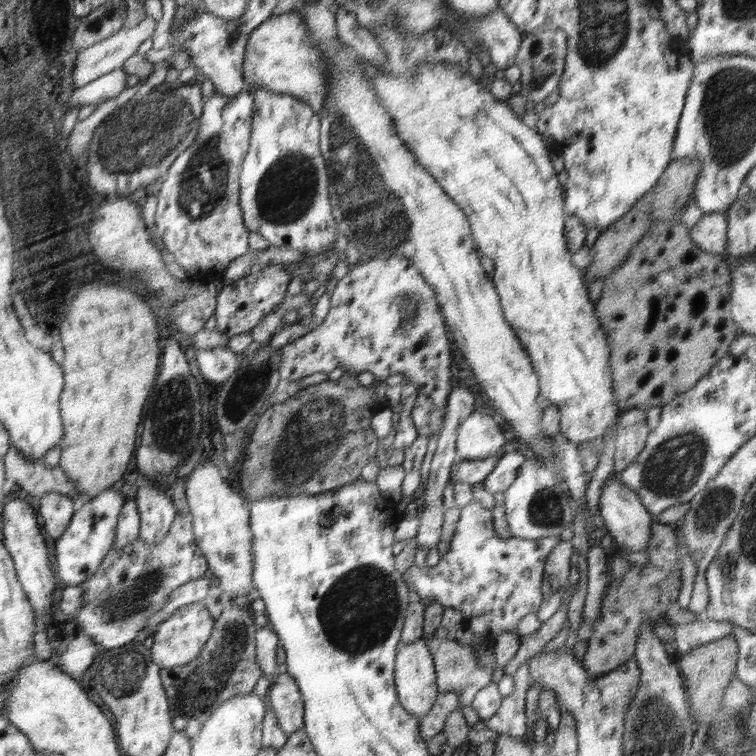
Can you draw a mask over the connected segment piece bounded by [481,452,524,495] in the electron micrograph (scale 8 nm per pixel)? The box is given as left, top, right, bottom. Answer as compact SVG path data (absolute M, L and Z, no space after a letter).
M520 452L504 453L496 462L497 465L492 472L486 475L481 486L492 495L498 492L504 493L516 478L522 462L524 462L524 456Z

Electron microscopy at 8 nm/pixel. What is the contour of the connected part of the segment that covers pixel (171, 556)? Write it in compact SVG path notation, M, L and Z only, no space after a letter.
M176 512L175 516L168 533L158 545L146 545L138 535L122 549L112 546L94 574L79 584L84 603L75 615L85 635L94 638L96 626L100 628L102 624L124 620L134 622L136 618L142 618L138 626L140 632L140 628L146 626L146 620L166 606L173 590L204 575L208 563L192 532L192 515Z

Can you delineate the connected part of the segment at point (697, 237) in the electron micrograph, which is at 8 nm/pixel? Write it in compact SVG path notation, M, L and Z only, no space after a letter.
M724 212L704 213L689 234L702 250L719 256L726 251L728 220Z

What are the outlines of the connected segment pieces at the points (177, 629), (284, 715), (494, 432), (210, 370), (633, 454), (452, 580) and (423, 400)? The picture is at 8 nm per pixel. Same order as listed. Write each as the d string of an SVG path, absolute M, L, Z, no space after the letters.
M203 601L193 602L174 611L170 617L158 625L158 629L151 637L153 645L150 648L150 654L154 664L161 669L167 669L193 661L210 639L215 623L216 620L210 615L210 611Z
M288 673L277 675L266 699L272 705L278 725L286 736L303 728L304 703L294 677Z
M478 411L472 412L458 430L455 462L459 463L465 459L480 459L494 456L506 444L504 433L503 423L496 414L493 413L486 416Z
M196 347L196 360L200 372L209 384L220 385L237 372L241 362L249 356L240 357L228 347L214 347L210 350Z
M636 407L620 414L615 428L614 473L617 475L630 466L642 452L651 430L648 426L647 412Z
M471 501L461 509L461 515L456 523L456 530L450 542L450 548L442 556L436 566L418 569L410 566L402 575L406 586L419 594L420 599L430 605L432 601L442 603L444 608L456 608L466 618L482 618L482 622L474 622L474 630L482 634L482 638L498 637L502 632L518 634L518 623L524 616L536 613L544 600L542 594L542 580L544 580L544 566L548 554L558 546L562 538L560 535L542 537L539 539L522 539L518 537L500 538L496 534L493 514L480 502Z
M398 255L374 257L367 263L351 267L348 274L338 280L330 297L329 313L322 324L282 347L280 377L294 382L311 374L331 373L338 367L345 367L346 373L355 372L357 376L364 371L374 374L374 386L377 387L377 384L384 383L389 376L403 373L403 384L415 384L419 387L418 398L412 411L412 421L418 428L418 438L430 438L435 433L439 435L441 431L447 398L452 390L452 357L447 330L444 313L440 310L436 294L413 261Z

